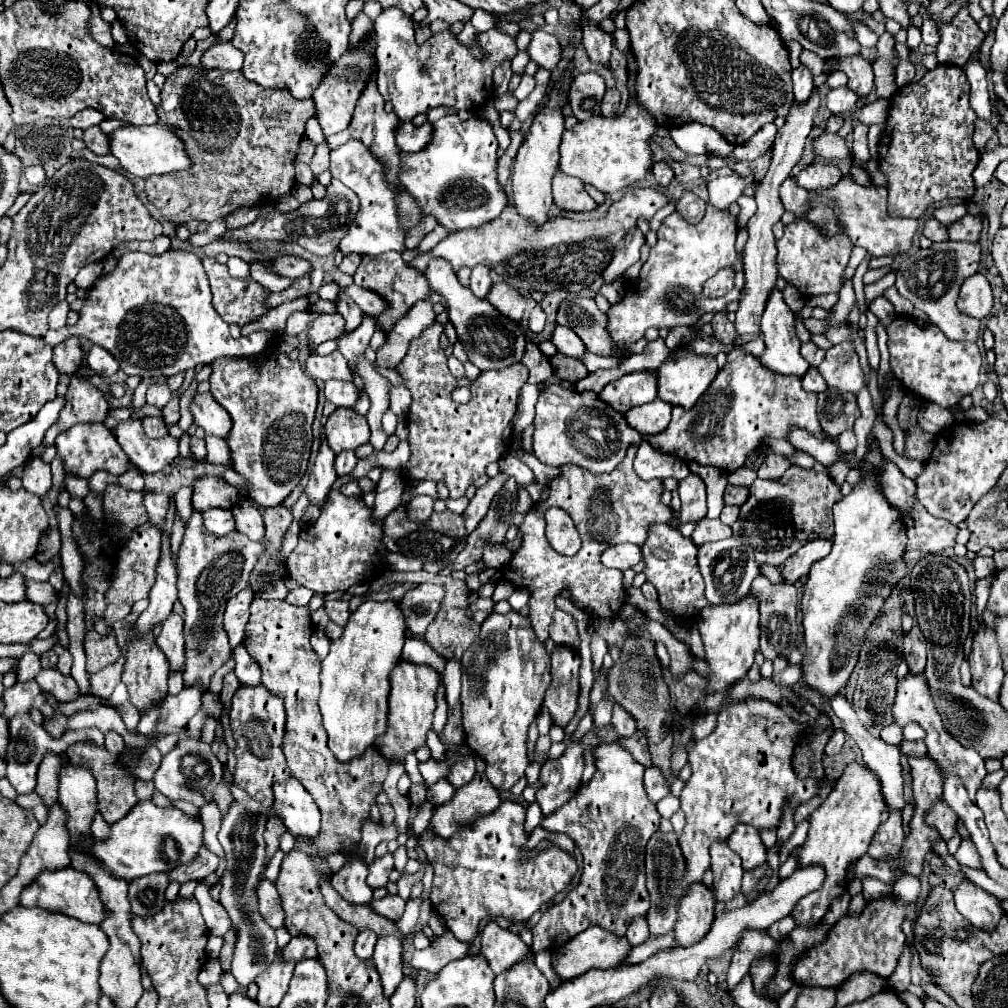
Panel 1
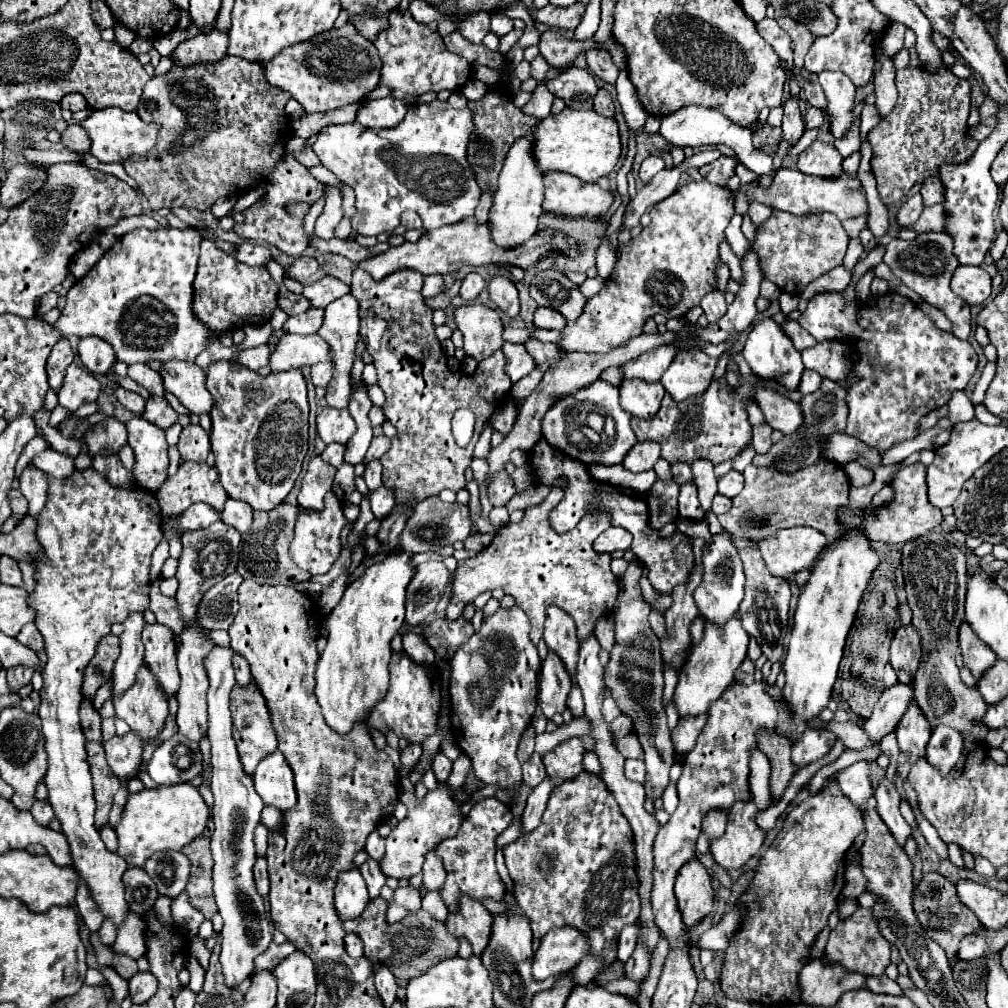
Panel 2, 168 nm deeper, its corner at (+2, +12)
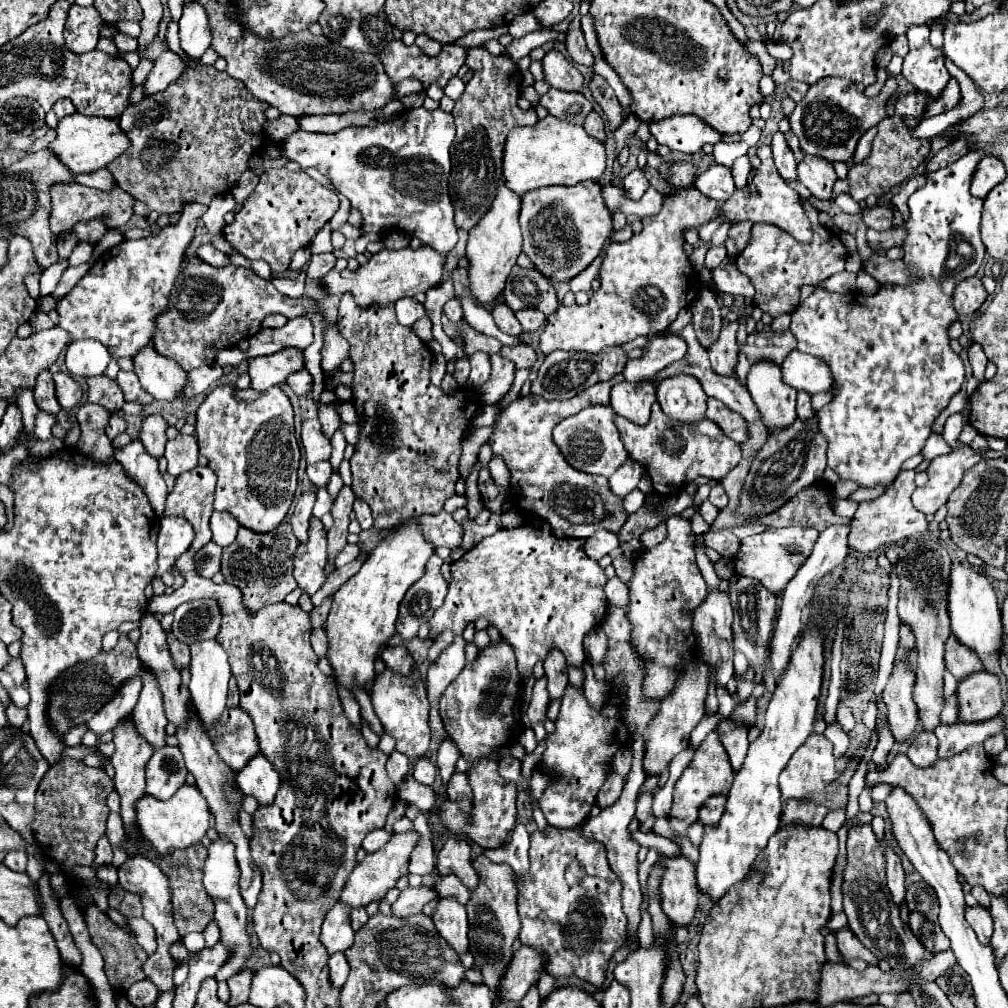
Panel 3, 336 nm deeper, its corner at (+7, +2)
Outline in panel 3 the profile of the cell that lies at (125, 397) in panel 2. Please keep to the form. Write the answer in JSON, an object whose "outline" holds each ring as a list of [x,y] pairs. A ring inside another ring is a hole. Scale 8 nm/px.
{"outline":[[[102,374],[88,380],[88,400],[104,406],[108,412],[118,412],[122,410],[124,394],[120,392],[116,380],[110,380],[108,376]]]}

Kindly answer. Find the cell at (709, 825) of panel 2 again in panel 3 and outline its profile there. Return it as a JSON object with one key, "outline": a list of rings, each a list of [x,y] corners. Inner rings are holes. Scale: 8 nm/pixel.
{"outline":[[[714,796],[710,800],[706,800],[700,808],[700,824],[704,826],[716,826],[722,818],[724,812],[724,804],[726,804],[726,796]]]}

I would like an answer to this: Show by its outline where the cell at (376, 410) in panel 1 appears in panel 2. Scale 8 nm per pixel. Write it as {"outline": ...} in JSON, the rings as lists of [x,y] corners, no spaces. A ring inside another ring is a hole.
{"outline":[[[373,460],[373,462],[367,466],[367,470],[363,472],[363,478],[365,478],[365,482],[367,482],[369,492],[375,492],[375,490],[381,486],[381,464],[379,464],[379,460]]]}

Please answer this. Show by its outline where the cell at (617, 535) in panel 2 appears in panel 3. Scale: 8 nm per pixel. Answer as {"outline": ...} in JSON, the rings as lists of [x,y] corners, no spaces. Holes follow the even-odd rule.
{"outline":[[[598,530],[594,536],[590,536],[584,544],[584,550],[586,554],[592,558],[592,560],[600,560],[602,556],[610,554],[614,548],[618,548],[618,536],[608,532],[608,530]]]}

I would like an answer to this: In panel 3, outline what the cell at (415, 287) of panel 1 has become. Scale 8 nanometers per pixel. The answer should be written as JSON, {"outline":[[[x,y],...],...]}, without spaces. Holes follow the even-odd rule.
{"outline":[[[348,292],[340,300],[338,326],[352,344],[352,392],[362,422],[362,440],[350,460],[356,496],[372,508],[378,530],[392,530],[398,522],[442,512],[458,480],[462,436],[480,408],[478,392],[460,388],[444,394],[430,382],[432,352],[410,326],[398,324],[394,306],[360,308]]]}

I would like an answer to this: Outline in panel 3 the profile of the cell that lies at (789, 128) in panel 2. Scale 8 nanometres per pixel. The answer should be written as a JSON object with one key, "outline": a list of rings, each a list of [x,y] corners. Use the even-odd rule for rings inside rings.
{"outline":[[[776,132],[772,140],[772,156],[774,164],[784,180],[796,180],[796,160],[792,150],[788,148],[788,142],[784,140],[784,132]]]}

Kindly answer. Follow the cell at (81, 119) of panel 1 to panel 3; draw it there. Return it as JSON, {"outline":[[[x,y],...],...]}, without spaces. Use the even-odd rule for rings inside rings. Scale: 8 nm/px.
{"outline":[[[62,98],[62,100],[58,100],[58,102],[54,104],[54,112],[56,112],[56,116],[58,116],[58,118],[64,118],[64,116],[70,116],[70,114],[74,114],[76,110],[74,110],[74,104],[72,104],[72,100],[68,100],[68,98]]]}

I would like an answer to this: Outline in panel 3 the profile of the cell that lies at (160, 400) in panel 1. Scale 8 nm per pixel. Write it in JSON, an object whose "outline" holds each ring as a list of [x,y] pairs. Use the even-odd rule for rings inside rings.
{"outline":[[[118,372],[118,378],[116,378],[116,382],[118,382],[118,386],[122,388],[122,392],[124,392],[124,398],[130,402],[138,402],[138,404],[152,404],[154,402],[154,398],[148,394],[148,392],[144,392],[144,388],[140,386],[140,382],[138,382],[138,376],[134,374],[134,372]]]}

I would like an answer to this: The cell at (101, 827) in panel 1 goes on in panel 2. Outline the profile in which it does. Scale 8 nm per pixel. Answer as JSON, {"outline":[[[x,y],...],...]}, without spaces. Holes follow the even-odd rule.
{"outline":[[[103,826],[103,828],[99,830],[99,834],[101,834],[103,844],[105,844],[111,852],[117,852],[117,836],[115,836],[115,830],[109,828],[109,826]]]}

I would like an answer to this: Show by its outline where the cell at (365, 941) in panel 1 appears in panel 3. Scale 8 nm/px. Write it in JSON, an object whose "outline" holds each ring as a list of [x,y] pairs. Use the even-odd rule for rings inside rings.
{"outline":[[[336,952],[330,956],[328,960],[328,966],[330,966],[330,980],[336,988],[342,988],[344,986],[344,980],[348,978],[348,958],[344,952]]]}

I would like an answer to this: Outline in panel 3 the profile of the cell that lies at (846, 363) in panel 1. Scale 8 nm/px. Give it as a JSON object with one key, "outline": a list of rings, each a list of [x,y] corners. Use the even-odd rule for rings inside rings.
{"outline":[[[794,350],[782,362],[782,378],[796,390],[806,390],[808,394],[828,392],[832,388],[832,372],[824,360],[802,354]]]}

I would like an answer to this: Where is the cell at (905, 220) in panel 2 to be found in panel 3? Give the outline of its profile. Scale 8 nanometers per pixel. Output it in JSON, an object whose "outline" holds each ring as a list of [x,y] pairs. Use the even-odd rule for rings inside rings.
{"outline":[[[874,206],[874,208],[864,208],[864,224],[874,230],[890,230],[892,220],[894,220],[894,208],[886,206]]]}

